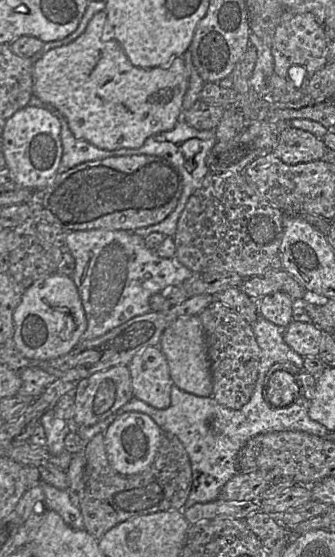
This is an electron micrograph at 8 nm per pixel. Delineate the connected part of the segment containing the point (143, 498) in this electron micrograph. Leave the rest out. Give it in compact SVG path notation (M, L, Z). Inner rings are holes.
M104 433L93 436L83 453L86 464L75 502L81 511L84 529L96 539L131 518L185 508L192 488L192 469L183 444L174 434L162 433L155 460L145 471L135 475L121 475L112 468L107 457Z

